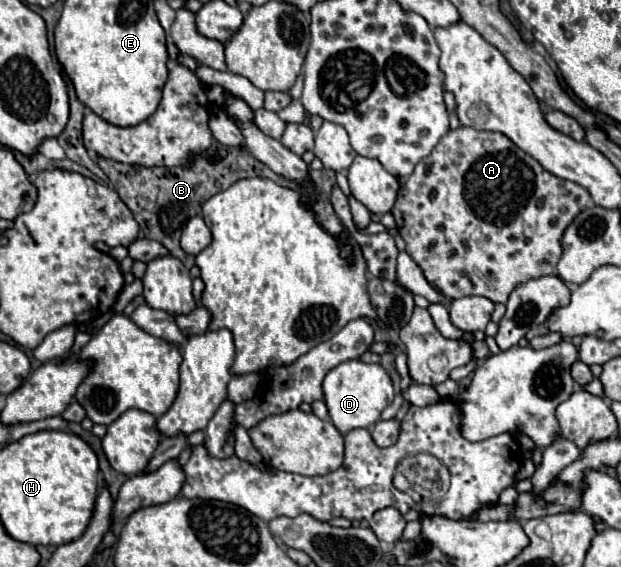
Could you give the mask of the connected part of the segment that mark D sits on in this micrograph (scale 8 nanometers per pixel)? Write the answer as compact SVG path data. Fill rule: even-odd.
M360 359L344 361L324 377L324 401L332 423L346 435L352 429L370 427L380 419L380 413L394 401L392 379L382 365L370 365Z

